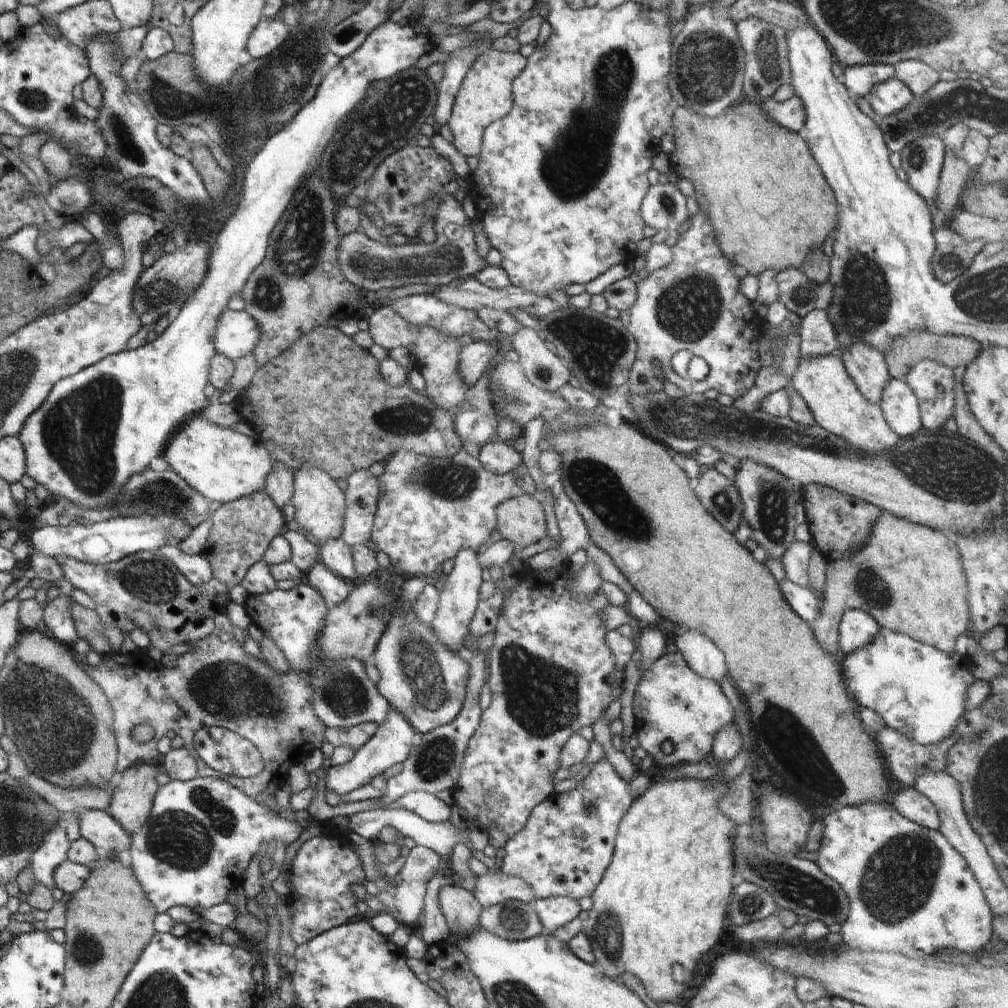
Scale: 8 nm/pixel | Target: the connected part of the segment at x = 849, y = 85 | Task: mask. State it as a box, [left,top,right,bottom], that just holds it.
[845,63,895,98]

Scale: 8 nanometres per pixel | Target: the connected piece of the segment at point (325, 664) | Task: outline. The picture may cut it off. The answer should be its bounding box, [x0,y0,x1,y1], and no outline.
[244,582,393,730]

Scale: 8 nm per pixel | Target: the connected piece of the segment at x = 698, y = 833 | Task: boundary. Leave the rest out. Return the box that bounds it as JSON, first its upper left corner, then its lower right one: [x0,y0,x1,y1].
[583,778,736,1002]

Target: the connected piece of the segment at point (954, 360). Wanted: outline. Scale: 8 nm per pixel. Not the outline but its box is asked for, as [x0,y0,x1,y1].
[884,331,990,379]

